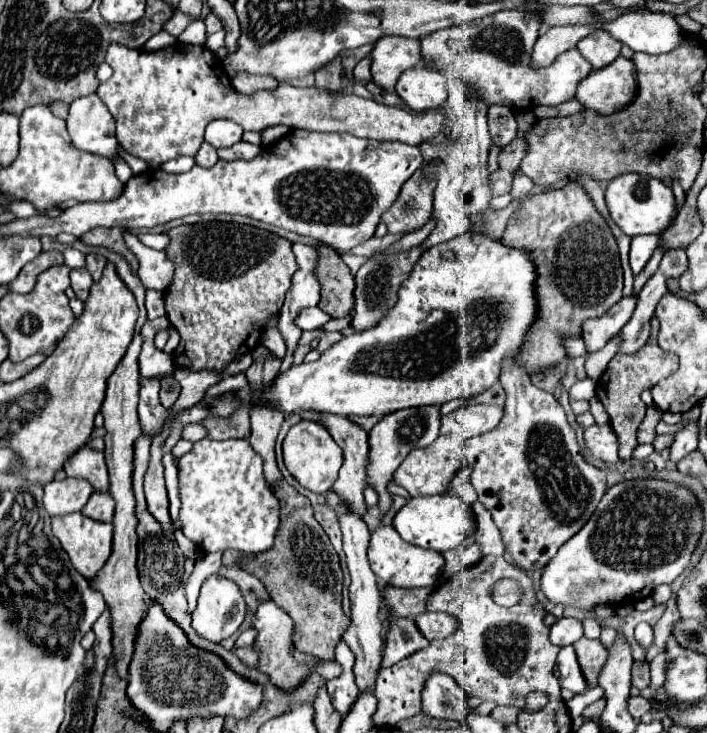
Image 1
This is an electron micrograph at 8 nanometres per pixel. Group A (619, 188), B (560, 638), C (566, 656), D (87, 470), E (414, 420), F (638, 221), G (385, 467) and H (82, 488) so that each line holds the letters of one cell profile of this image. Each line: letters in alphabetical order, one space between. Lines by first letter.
A F
B
C
D
E G
H

